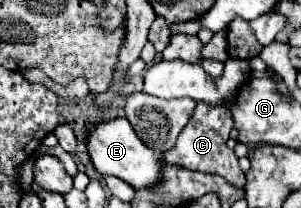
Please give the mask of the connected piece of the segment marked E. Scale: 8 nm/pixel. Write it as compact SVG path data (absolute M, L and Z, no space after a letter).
M113 119L113 121L103 121L97 125L91 125L89 129L89 155L95 165L95 169L101 175L113 175L123 179L125 183L133 185L133 189L149 189L161 183L161 171L163 165L159 163L157 155L153 149L149 149L133 131L131 123L123 119Z

